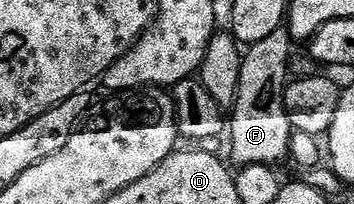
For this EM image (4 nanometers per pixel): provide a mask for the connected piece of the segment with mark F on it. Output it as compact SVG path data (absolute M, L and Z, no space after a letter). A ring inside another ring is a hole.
M282 28L267 36L267 40L252 43L244 51L237 98L233 102L231 117L227 122L229 150L238 167L276 167L277 162L289 158L289 145L295 133L285 111L285 87L291 78L289 46L291 47L291 39L288 29Z

